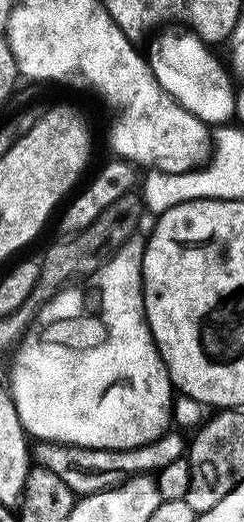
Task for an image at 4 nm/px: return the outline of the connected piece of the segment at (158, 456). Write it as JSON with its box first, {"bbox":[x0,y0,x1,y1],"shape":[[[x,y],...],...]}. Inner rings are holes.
{"bbox":[32,429,188,497],"shape":[[[174,429],[167,430],[156,441],[148,445],[133,447],[127,451],[109,451],[108,449],[96,449],[95,447],[71,447],[48,443],[45,441],[37,444],[32,451],[37,466],[47,467],[68,489],[74,491],[75,496],[81,497],[107,491],[109,487],[118,487],[127,479],[133,479],[136,475],[150,475],[164,469],[164,465],[172,465],[172,461],[183,458],[188,451],[188,443],[184,438],[177,435]]]}

